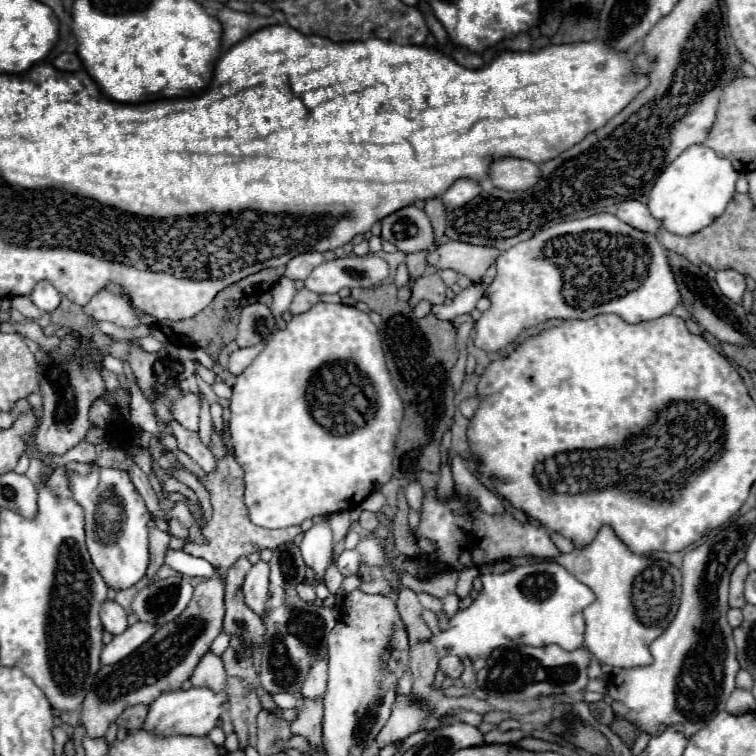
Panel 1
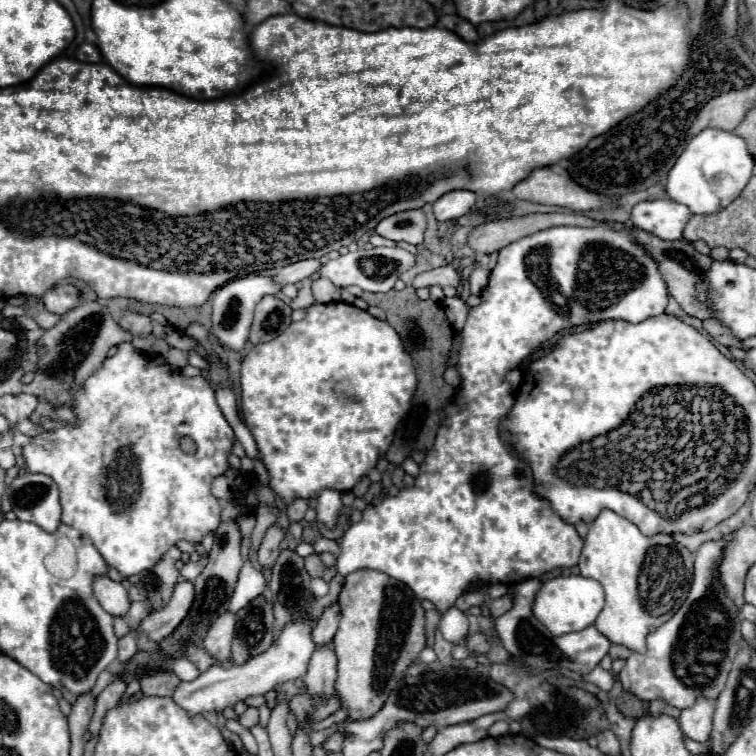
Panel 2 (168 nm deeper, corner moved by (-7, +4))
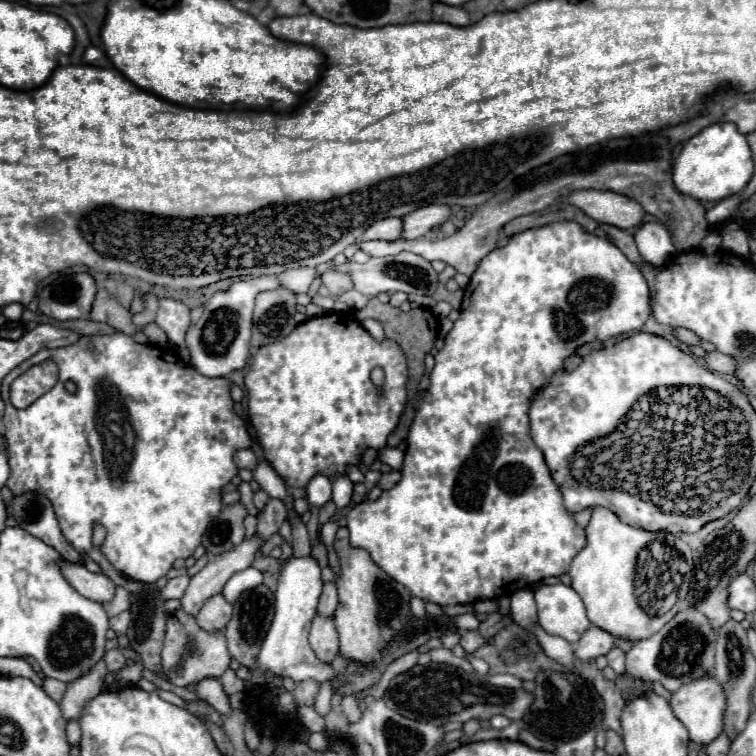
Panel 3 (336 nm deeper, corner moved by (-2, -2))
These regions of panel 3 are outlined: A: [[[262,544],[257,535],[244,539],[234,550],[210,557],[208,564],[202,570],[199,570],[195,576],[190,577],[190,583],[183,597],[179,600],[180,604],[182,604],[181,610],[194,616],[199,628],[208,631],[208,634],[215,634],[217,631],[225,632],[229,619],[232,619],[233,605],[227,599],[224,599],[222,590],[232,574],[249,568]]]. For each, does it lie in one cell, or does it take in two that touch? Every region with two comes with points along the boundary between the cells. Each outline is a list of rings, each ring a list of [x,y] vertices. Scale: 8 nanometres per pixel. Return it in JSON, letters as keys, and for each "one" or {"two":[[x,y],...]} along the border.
{"A":{"two":[[221,593],[213,594],[200,607],[196,616]]}}

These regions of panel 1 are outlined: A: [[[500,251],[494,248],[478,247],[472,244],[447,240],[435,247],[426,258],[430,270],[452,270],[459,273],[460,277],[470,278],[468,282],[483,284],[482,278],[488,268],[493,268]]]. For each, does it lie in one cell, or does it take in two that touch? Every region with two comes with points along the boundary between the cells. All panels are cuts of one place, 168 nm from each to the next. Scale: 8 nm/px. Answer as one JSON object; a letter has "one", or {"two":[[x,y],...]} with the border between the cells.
{"A":"one"}

